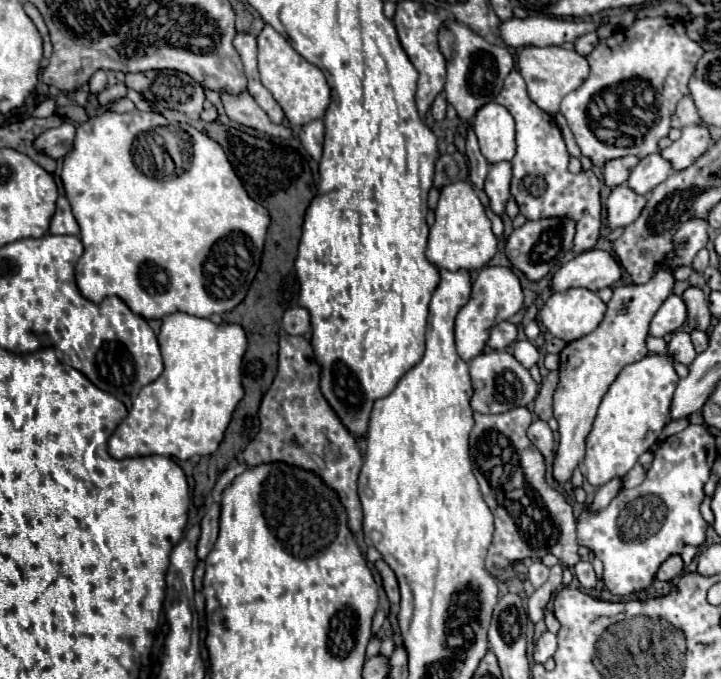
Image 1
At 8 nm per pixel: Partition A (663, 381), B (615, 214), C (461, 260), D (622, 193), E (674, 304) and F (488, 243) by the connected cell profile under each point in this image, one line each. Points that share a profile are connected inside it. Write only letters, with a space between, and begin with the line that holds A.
A
B D
C F
E

